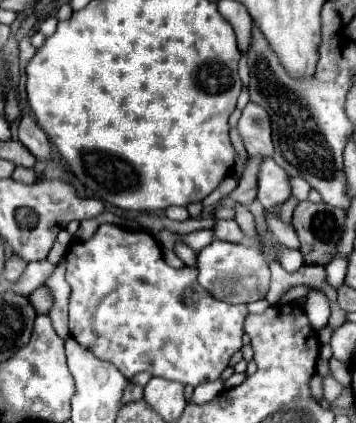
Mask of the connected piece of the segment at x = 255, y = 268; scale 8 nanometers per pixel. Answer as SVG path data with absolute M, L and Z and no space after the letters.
M213 240L197 254L199 284L217 300L229 304L247 304L265 298L269 288L269 264L257 248L249 248L243 244L231 244L223 240Z

